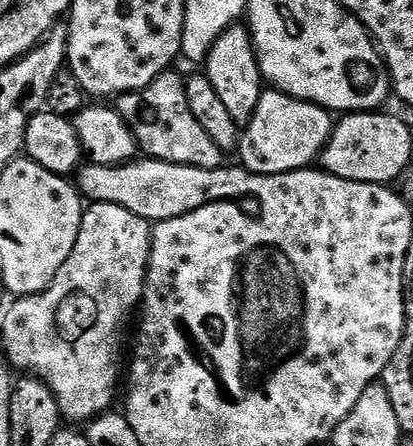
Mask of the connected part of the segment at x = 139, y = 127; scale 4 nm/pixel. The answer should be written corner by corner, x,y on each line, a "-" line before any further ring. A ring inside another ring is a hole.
174,71
161,73
148,87
134,93
124,93
117,98
116,108
119,115
128,123
138,140
139,150
147,157
158,161
180,163
192,167
220,167
224,163
223,150
208,139
204,127
196,123
196,115
188,107
186,83

